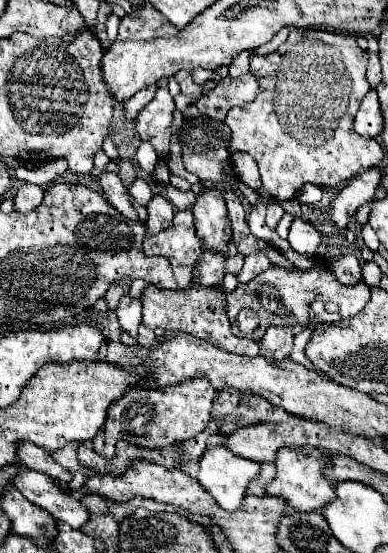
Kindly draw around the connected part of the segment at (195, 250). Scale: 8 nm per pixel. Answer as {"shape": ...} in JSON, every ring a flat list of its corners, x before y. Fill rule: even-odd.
{"shape":[[190,210,176,212,174,222,160,234,144,234,146,256,164,256,170,260,174,278,180,288,192,284,192,270,202,254,202,242,196,238,194,216]]}

